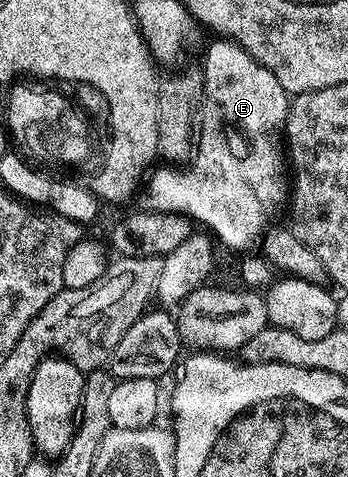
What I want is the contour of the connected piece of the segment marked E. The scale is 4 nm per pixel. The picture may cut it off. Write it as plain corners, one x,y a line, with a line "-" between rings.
216,37
213,40
202,60
204,108
200,111
198,142
195,144
194,154
187,165
157,166
147,176
139,192
139,206
146,211
187,215
199,226
201,223
204,226
201,228
211,232
219,242
221,239
226,246
248,247
252,242
253,246
263,236
275,220
272,218
283,207
285,210
290,199
290,183
287,178
284,180
284,167
286,171
284,123
288,119
290,96
282,89
282,85
278,85
278,77
274,77
270,69
254,61
254,57
250,57
250,53
246,53
246,49
239,43
225,37

